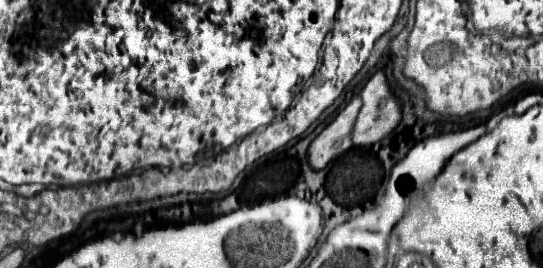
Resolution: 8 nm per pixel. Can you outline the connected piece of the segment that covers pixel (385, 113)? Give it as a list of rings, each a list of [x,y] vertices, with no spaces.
[[[375,72],[361,90],[363,108],[359,112],[353,140],[357,146],[371,146],[389,136],[403,120],[399,98],[387,84],[385,72]]]

